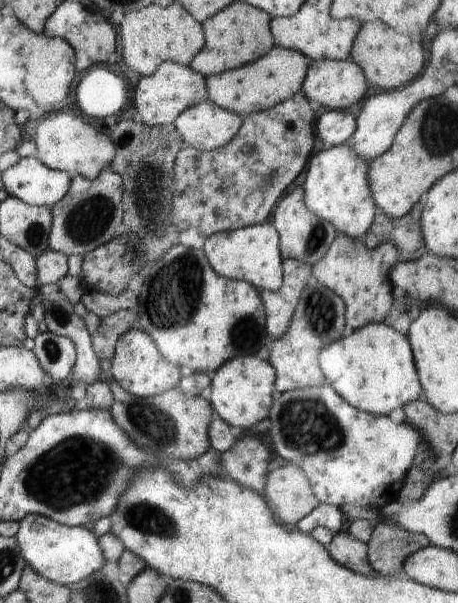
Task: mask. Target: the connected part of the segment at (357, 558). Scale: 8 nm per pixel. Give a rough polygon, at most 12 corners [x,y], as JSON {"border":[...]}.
{"border":[[341,531],[326,549],[343,567],[365,576],[369,565],[366,543]]}

